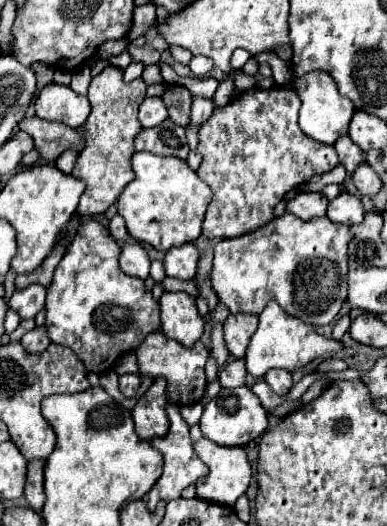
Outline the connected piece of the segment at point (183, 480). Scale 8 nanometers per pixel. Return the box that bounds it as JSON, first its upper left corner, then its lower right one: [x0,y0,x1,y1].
[147,402,207,510]

